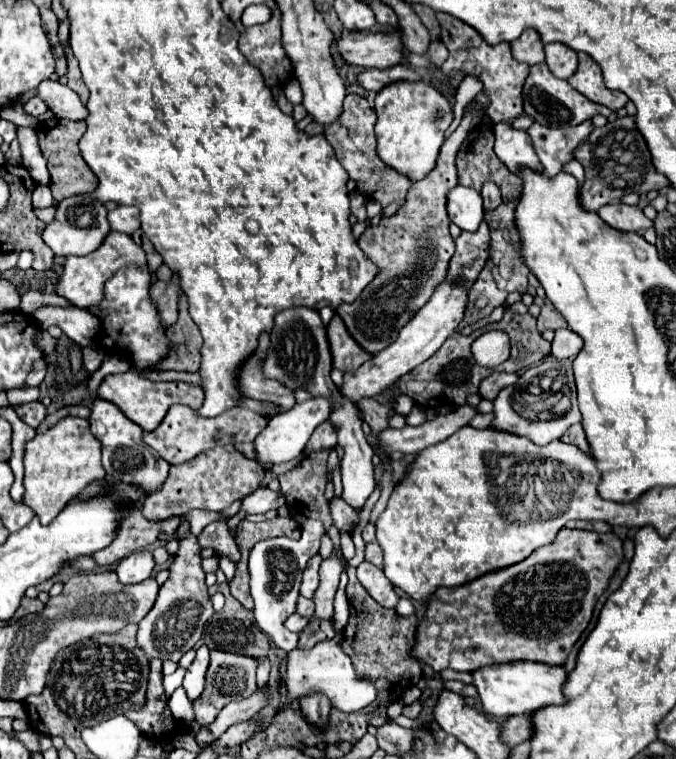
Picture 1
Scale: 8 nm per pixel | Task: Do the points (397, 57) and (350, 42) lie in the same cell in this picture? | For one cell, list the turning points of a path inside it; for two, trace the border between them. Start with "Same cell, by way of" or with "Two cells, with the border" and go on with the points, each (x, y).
Same cell, by way of (362, 43)

